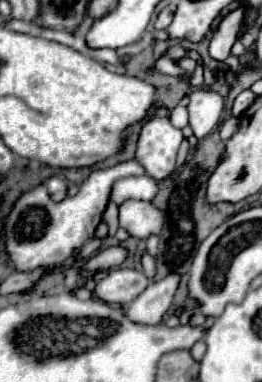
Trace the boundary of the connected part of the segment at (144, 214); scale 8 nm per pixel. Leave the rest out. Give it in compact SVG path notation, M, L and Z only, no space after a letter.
M127 199L119 205L119 225L135 239L147 239L151 233L159 233L163 223L161 211L147 201Z

